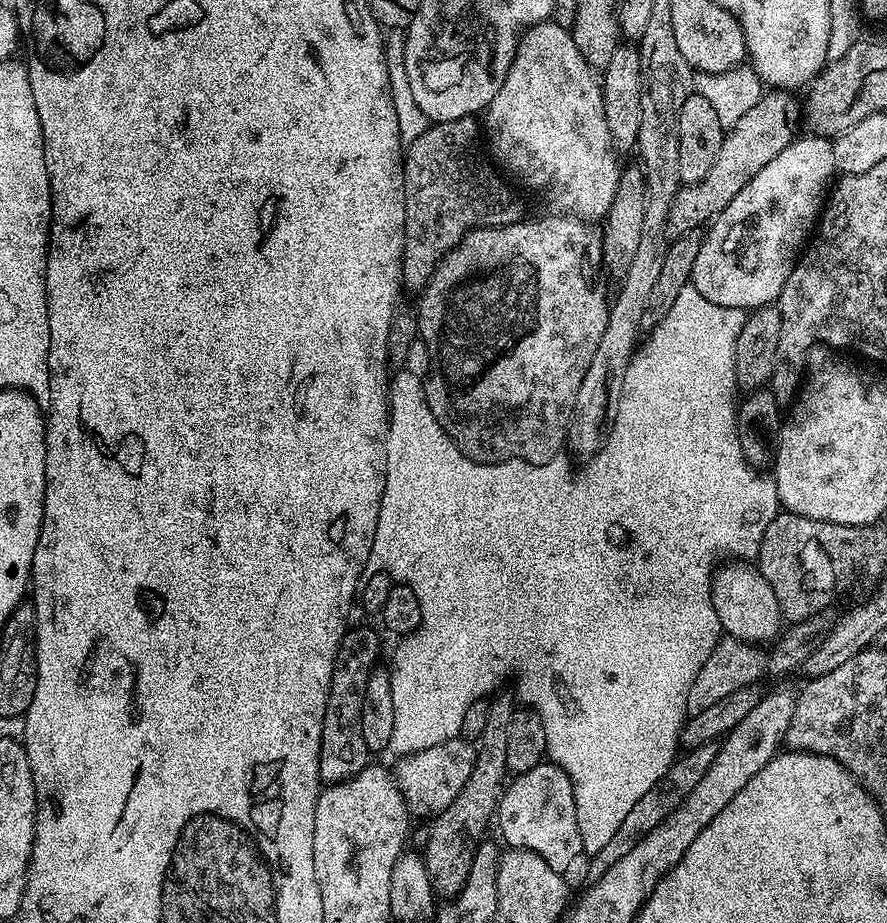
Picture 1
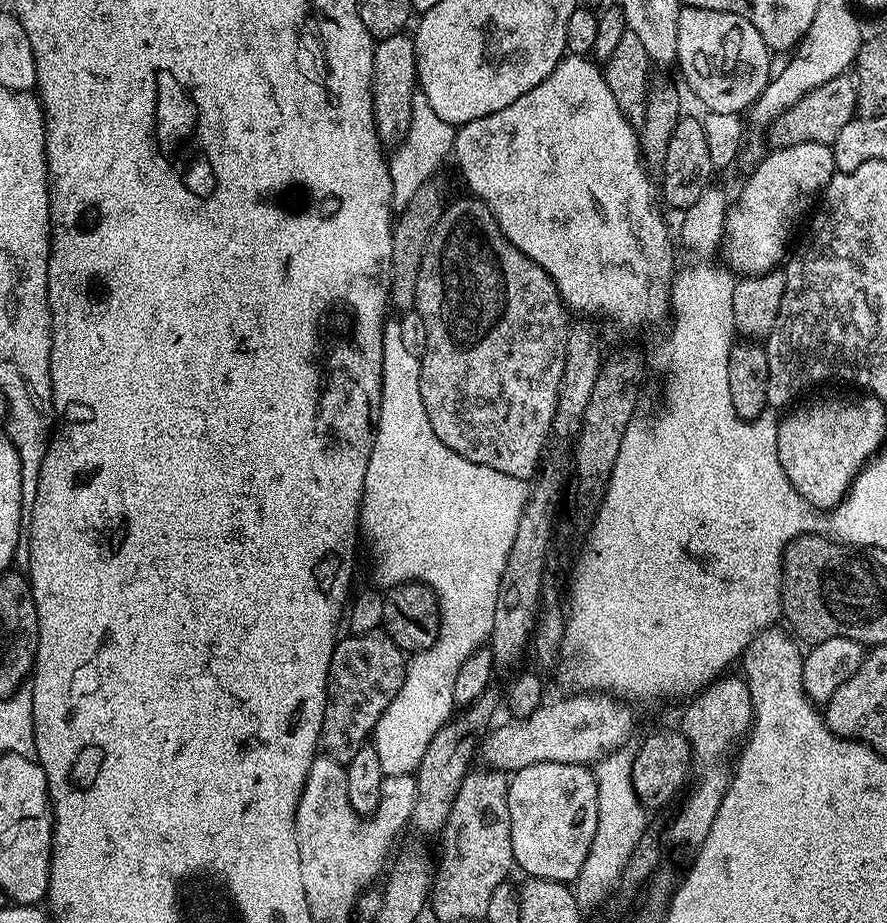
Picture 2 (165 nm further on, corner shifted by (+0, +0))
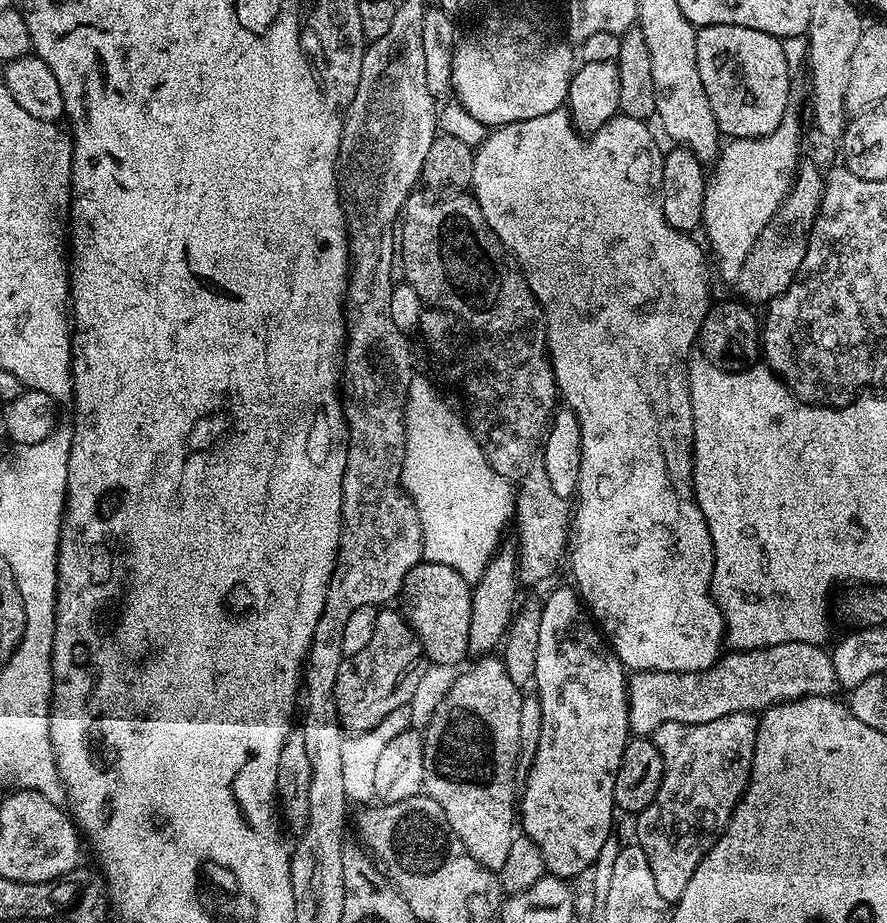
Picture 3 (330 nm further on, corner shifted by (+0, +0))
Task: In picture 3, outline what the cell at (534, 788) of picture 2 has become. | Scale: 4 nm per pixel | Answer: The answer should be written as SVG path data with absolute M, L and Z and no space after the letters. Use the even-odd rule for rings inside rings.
M575 587L556 588L548 597L543 597L542 618L538 626L538 666L534 677L534 693L541 703L542 708L542 730L538 741L537 754L534 756L533 765L530 766L528 776L522 781L522 791L518 796L518 824L523 835L529 836L538 846L538 850L544 859L545 869L551 875L561 878L573 878L579 872L587 873L595 865L602 846L613 835L612 812L614 813L614 782L618 774L619 763L622 762L623 751L630 739L628 726L628 689L626 685L626 669L616 657L615 652L606 643L603 635L598 631L597 625L588 615Z

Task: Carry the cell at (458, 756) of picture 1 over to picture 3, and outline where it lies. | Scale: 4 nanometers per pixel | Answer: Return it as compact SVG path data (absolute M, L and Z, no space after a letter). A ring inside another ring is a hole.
M784 642L769 648L728 650L715 664L701 672L634 672L627 677L628 726L637 737L647 737L663 724L705 724L714 718L726 718L735 712L759 713L785 700L803 700L805 696L831 697L838 685L832 657L821 645Z

